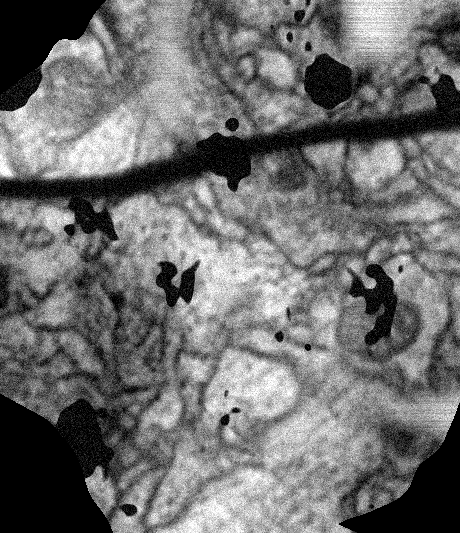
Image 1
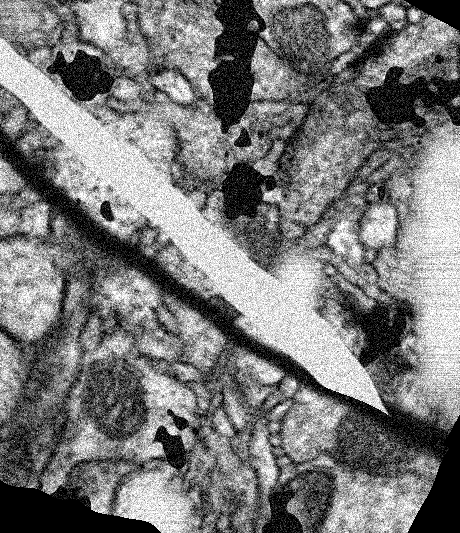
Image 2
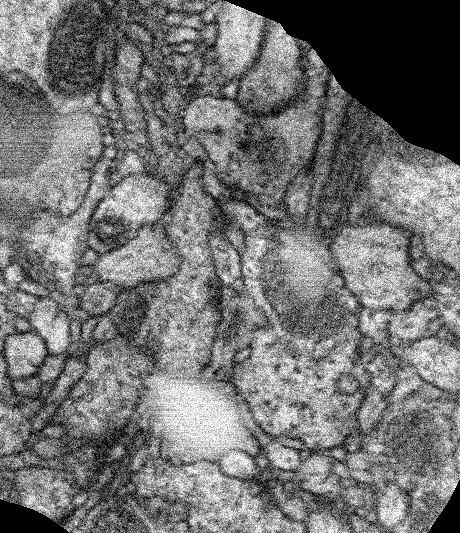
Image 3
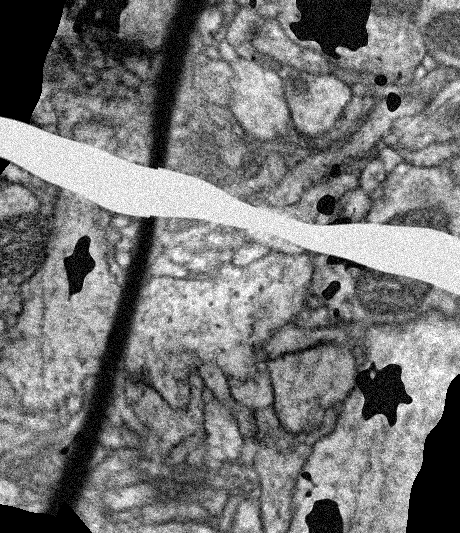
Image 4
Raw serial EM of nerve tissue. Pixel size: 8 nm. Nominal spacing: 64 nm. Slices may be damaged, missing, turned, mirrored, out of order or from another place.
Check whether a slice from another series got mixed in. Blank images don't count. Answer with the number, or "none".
none

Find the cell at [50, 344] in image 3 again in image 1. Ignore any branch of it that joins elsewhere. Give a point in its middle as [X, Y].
[272, 109]

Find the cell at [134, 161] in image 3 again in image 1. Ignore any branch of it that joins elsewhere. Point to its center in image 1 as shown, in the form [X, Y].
[407, 180]

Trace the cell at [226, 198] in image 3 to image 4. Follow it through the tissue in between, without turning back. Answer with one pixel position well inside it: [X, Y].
[371, 176]

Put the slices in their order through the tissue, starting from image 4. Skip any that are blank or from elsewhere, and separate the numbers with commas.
4, 1, 2, 3

